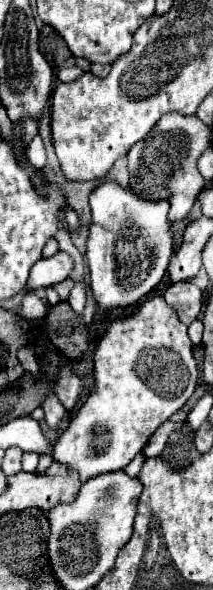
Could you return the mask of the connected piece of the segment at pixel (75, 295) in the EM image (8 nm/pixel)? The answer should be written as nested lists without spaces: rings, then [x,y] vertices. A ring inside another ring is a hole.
[[[80,279],[80,281],[76,281],[74,289],[70,291],[68,303],[70,303],[70,307],[72,307],[76,313],[82,313],[82,309],[84,309],[84,303],[86,303],[86,289],[88,289],[86,279]]]

